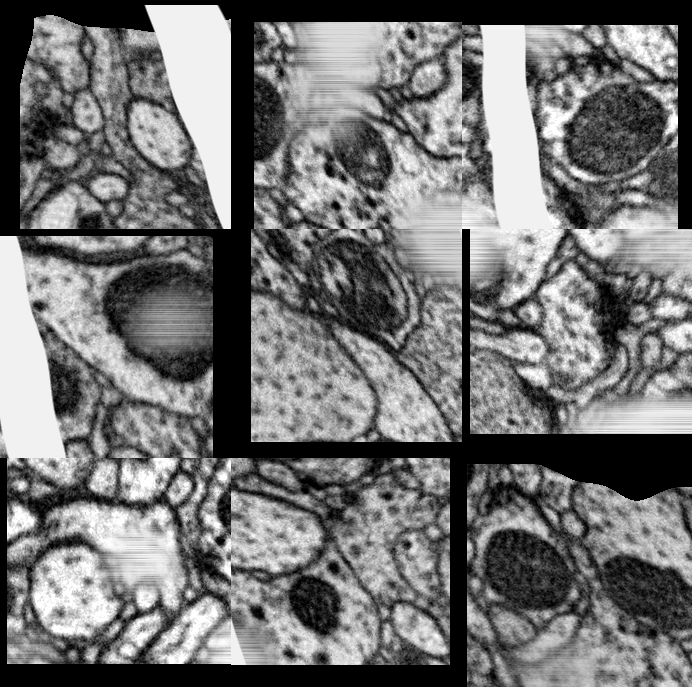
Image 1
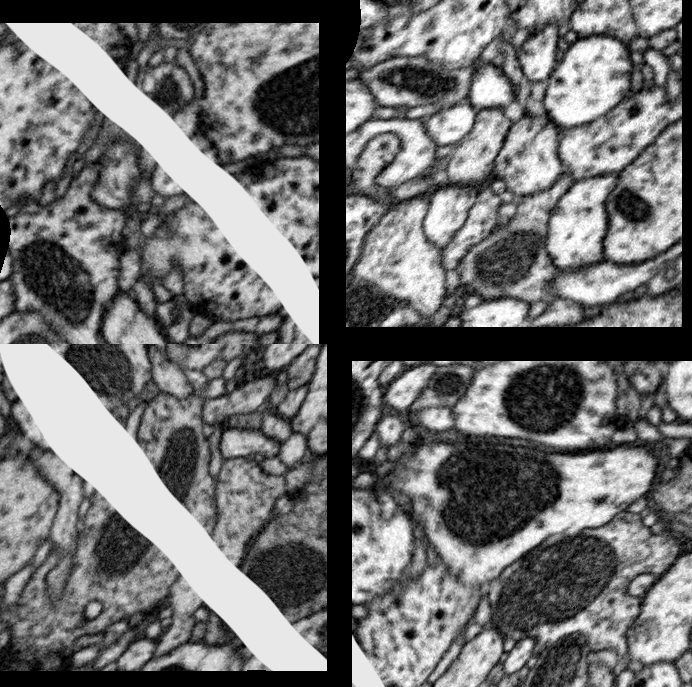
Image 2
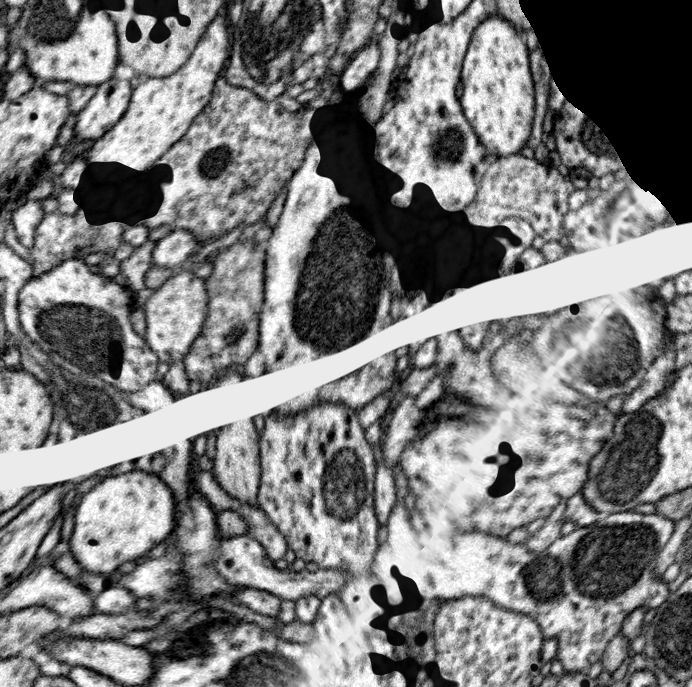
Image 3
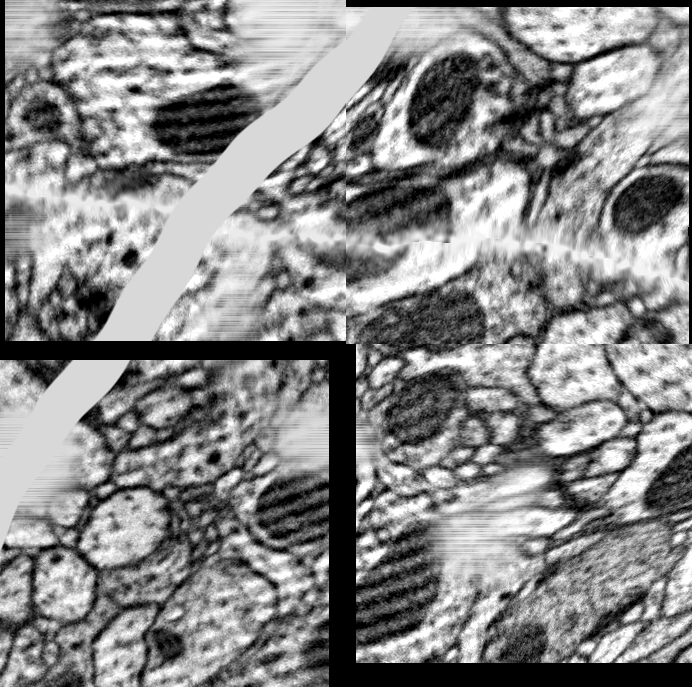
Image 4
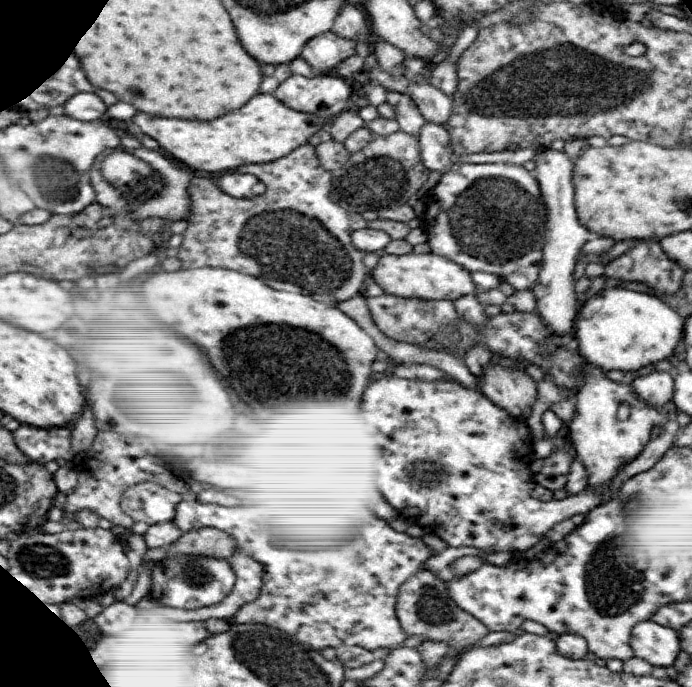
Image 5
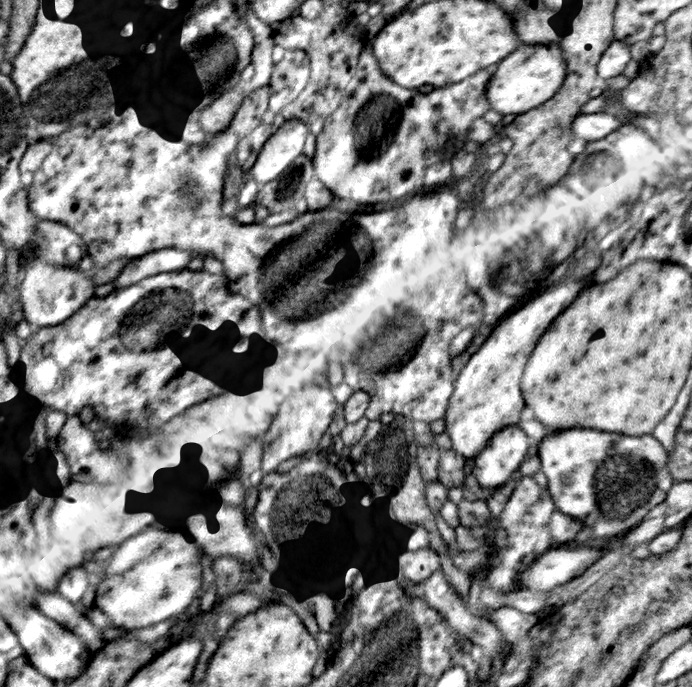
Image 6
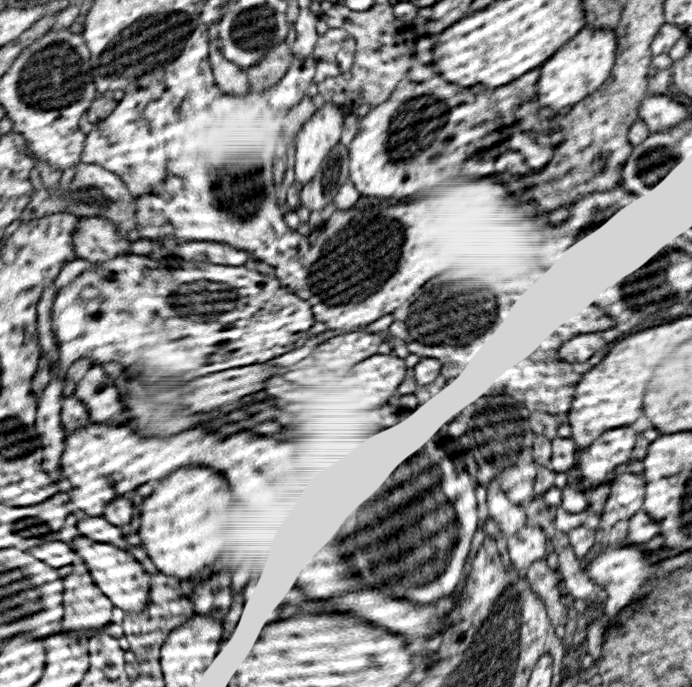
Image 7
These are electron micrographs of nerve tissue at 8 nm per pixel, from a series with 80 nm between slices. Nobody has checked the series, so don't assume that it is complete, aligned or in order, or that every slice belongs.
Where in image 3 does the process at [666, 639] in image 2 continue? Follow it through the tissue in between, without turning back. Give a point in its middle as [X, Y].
[161, 112]

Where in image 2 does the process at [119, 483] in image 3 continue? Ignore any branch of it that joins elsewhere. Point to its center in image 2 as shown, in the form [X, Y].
[593, 77]

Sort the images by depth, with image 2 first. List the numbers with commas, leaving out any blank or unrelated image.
2, 4, 5, 7, 6, 1, 3

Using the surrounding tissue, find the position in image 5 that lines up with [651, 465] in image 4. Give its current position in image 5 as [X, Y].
[306, 20]

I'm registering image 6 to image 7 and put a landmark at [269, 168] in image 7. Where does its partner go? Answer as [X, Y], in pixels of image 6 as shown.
[222, 177]

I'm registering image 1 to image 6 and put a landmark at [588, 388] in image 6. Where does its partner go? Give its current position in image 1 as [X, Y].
[310, 408]

